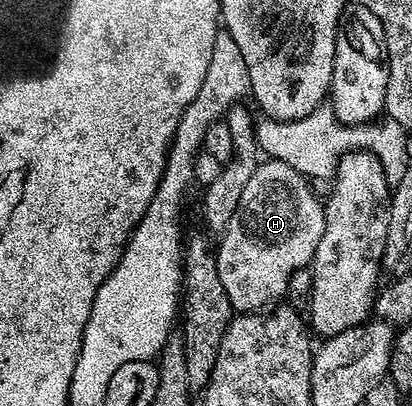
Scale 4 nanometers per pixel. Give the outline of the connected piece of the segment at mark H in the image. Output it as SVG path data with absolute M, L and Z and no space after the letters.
M270 158L259 163L256 174L244 186L236 214L216 244L218 277L235 313L260 312L277 305L289 290L290 279L313 261L320 234L324 234L326 210L310 184L292 166Z

